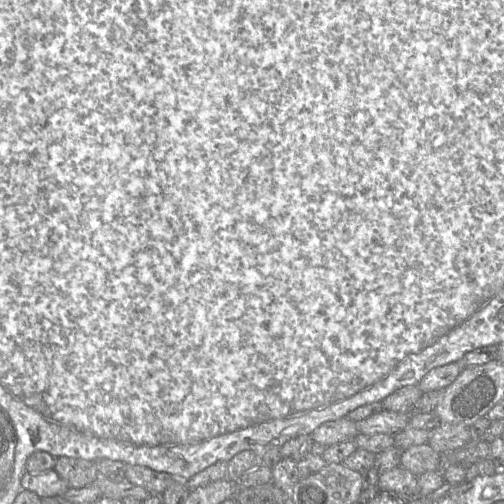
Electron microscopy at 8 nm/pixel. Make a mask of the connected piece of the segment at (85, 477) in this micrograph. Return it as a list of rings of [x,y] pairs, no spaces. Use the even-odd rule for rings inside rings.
[[[57,457],[54,470],[69,488],[86,487],[99,476],[95,462],[73,457]]]

